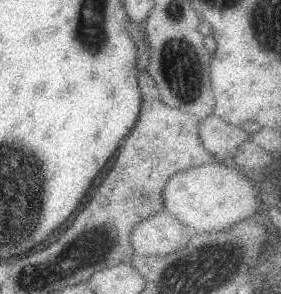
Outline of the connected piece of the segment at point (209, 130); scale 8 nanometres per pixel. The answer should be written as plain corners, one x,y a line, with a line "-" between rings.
207,116
198,124
199,138
205,150
220,162
231,163
235,150
242,142
249,142
247,129
229,124
218,116

